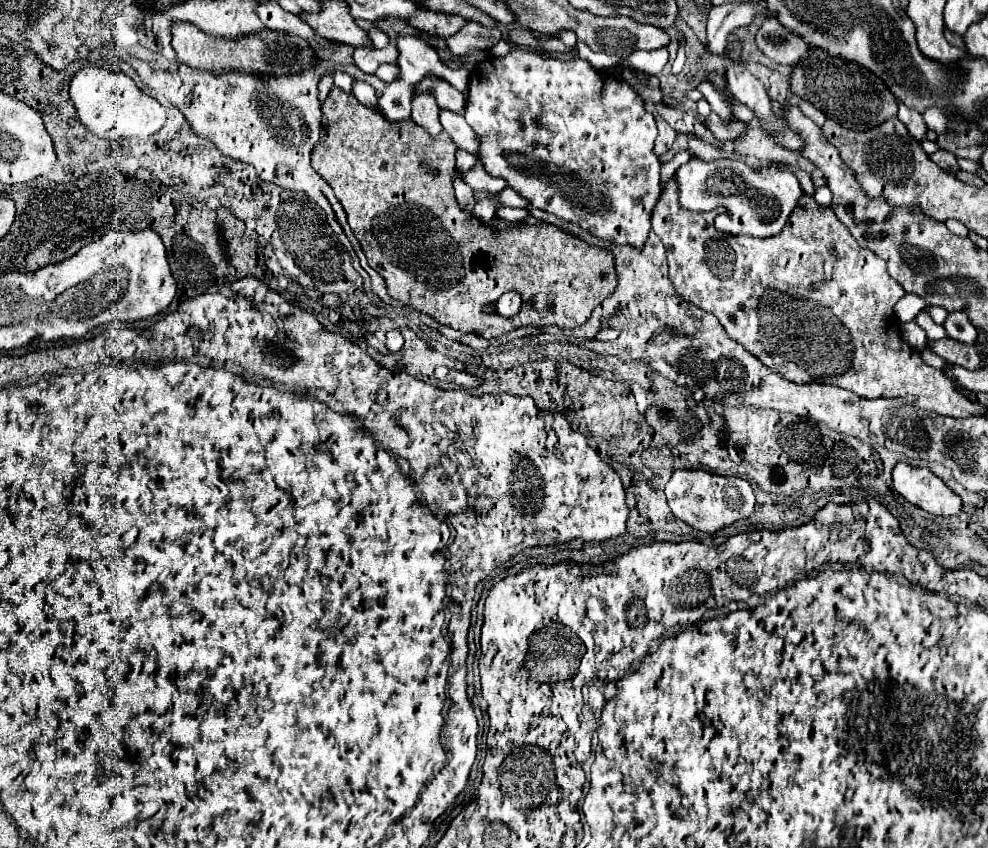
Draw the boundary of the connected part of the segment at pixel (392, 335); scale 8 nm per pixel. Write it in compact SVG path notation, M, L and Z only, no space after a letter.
M388 331L388 337L386 337L386 347L390 349L390 351L400 351L402 349L402 345L404 345L404 337L402 337L402 333L400 331Z

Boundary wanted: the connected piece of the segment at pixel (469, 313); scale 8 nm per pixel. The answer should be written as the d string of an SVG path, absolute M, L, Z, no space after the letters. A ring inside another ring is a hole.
M332 87L328 93L322 103L322 115L326 119L324 141L318 141L312 149L312 167L334 189L370 267L384 277L388 293L394 299L428 313L440 325L472 331L490 339L524 325L558 325L562 329L574 329L616 289L618 279L610 249L592 247L554 225L518 225L508 231L494 231L470 211L464 211L456 201L452 183L454 173L458 171L458 147L446 131L438 137L430 137L412 119L390 121L340 87ZM508 291L516 291L522 297L522 307L516 315L502 317L482 313L482 305L496 301Z

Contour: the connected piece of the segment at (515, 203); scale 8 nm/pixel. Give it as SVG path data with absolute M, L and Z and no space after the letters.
M504 189L502 193L498 193L500 201L506 205L506 207L528 207L530 201L522 195L518 195L514 189Z

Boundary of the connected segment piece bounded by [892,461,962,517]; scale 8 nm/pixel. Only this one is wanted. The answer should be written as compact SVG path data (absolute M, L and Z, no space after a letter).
M898 461L892 469L892 479L894 489L902 497L932 515L950 517L962 509L960 497L926 467L912 467L904 461Z

